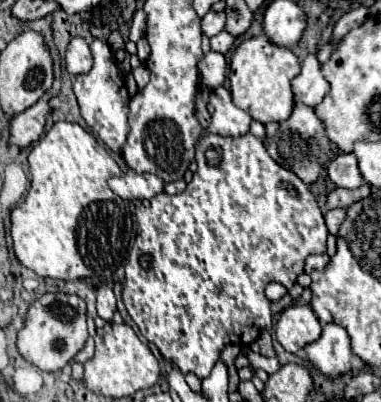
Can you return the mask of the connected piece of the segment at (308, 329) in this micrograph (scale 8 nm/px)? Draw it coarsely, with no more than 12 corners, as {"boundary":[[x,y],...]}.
{"boundary":[[290,305],[276,339],[290,353],[316,341],[322,325],[308,305]]}

